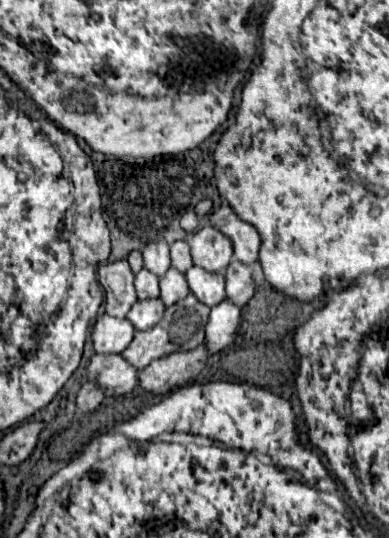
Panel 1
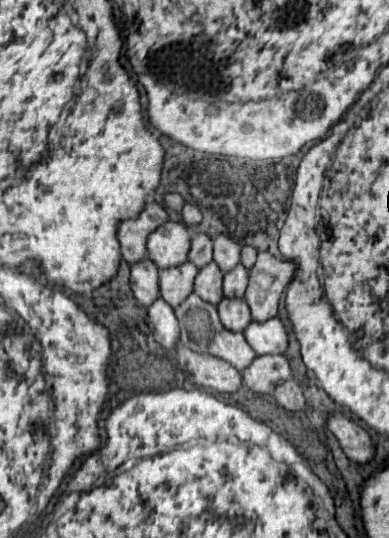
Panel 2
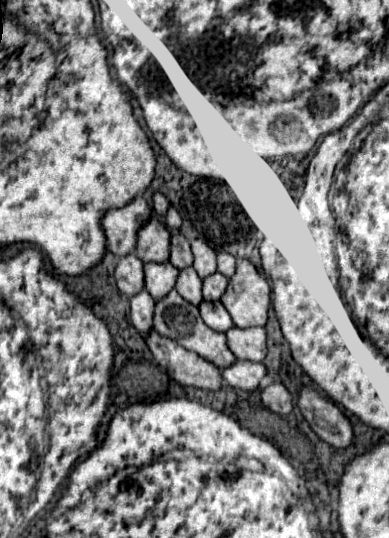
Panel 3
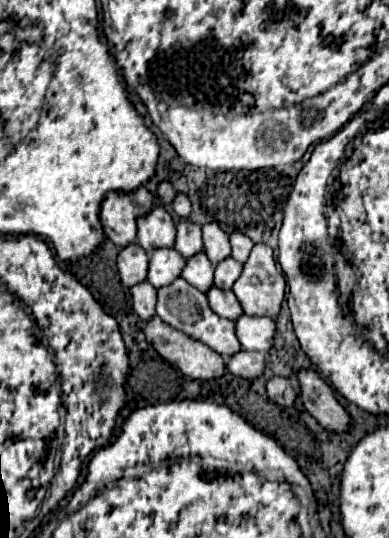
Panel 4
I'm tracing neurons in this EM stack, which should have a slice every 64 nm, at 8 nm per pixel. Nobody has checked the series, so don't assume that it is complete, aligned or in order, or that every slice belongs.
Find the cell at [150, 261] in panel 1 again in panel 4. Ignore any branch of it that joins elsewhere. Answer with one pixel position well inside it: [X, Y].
[216, 246]

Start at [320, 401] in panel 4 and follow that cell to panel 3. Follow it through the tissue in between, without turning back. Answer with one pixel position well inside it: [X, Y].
[325, 420]

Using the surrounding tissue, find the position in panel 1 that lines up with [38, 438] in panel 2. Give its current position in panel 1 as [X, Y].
[355, 436]

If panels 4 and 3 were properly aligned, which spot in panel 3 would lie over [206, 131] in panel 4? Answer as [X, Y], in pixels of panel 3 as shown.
[195, 138]

